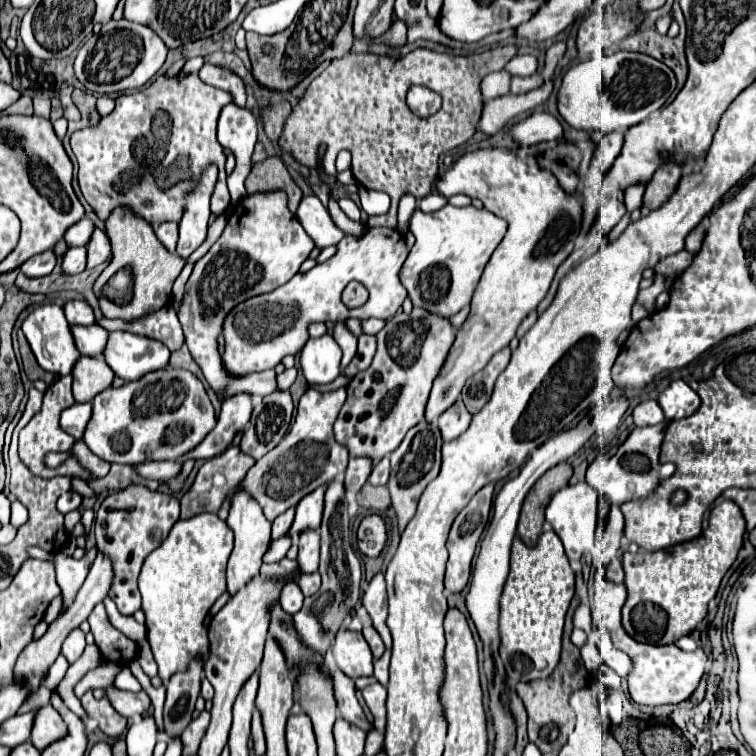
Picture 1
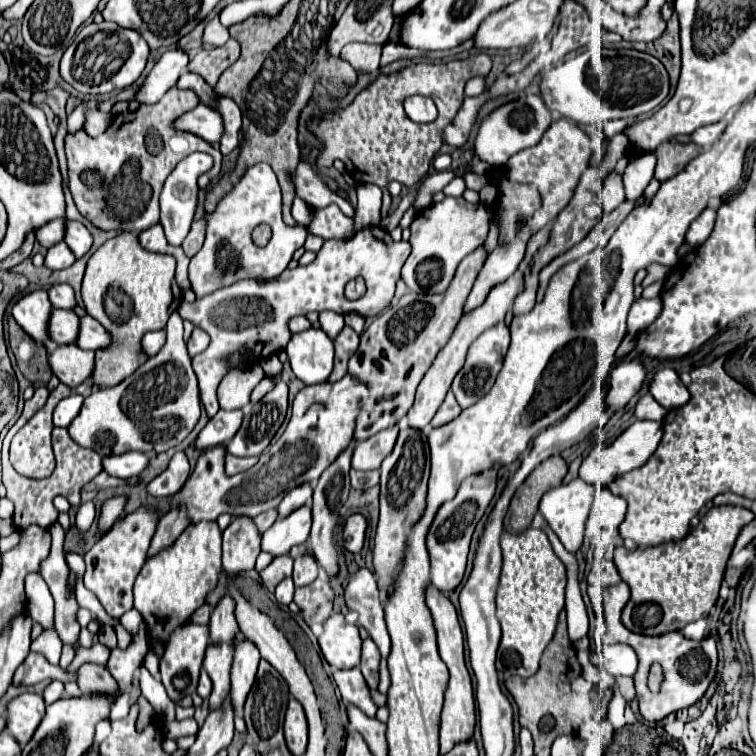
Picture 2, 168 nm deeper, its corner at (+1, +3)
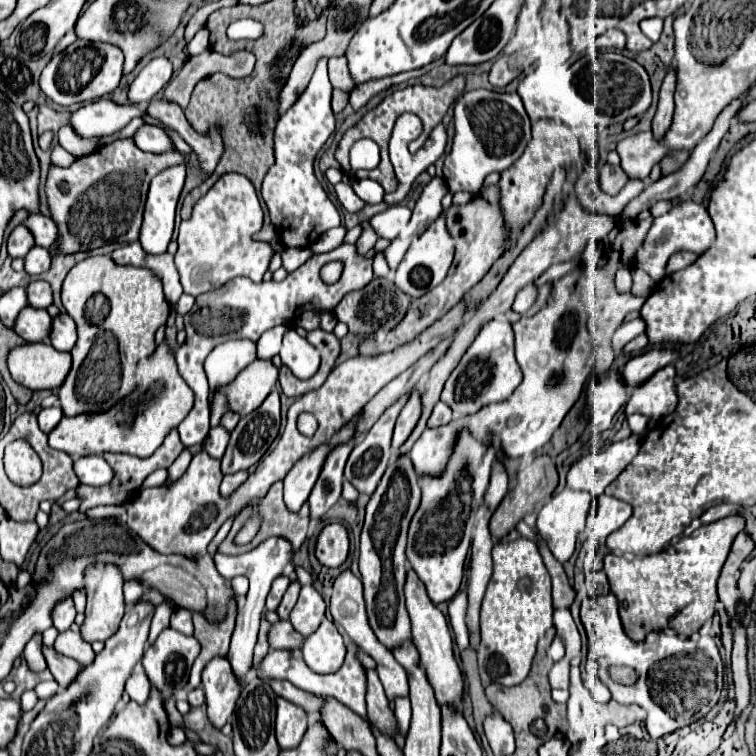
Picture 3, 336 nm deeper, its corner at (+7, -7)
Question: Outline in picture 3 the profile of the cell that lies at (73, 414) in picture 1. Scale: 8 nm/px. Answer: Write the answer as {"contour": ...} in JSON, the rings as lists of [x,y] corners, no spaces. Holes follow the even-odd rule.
{"contour":[[[55,404],[55,406],[51,406],[51,408],[43,408],[43,410],[39,412],[39,428],[41,428],[45,434],[49,434],[49,432],[59,424],[61,418],[63,418],[63,412],[61,412],[59,404]]]}

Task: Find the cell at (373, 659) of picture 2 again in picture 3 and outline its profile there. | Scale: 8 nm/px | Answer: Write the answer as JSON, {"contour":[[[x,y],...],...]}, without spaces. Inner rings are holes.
{"contour":[[[367,670],[367,718],[389,736],[395,734],[395,716],[375,670]]]}

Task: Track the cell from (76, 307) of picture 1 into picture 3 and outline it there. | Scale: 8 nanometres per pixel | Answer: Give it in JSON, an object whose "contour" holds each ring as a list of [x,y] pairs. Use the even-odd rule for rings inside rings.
{"contour":[[[37,282],[37,284],[29,284],[27,288],[27,298],[29,304],[33,308],[47,308],[53,304],[53,292],[51,292],[51,284],[47,282]]]}

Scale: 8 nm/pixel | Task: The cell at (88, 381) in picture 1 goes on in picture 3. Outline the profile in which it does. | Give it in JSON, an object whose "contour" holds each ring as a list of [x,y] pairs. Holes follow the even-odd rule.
{"contour":[[[49,342],[25,344],[11,350],[9,372],[15,382],[31,390],[55,390],[71,370],[71,356],[55,350]]]}

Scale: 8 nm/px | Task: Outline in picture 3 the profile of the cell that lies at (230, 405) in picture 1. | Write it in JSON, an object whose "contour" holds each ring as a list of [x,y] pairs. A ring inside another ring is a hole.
{"contour":[[[217,426],[217,428],[209,430],[209,436],[205,440],[205,450],[209,452],[209,456],[213,456],[213,458],[223,456],[223,452],[227,448],[227,442],[229,442],[229,434],[231,432],[227,432],[227,428],[223,428],[223,426]]]}

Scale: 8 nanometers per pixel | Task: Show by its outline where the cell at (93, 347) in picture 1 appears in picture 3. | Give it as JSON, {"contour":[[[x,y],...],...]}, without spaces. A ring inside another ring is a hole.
{"contour":[[[29,306],[19,314],[15,332],[29,344],[47,342],[51,334],[51,322],[53,318],[47,314],[47,310],[37,310]]]}

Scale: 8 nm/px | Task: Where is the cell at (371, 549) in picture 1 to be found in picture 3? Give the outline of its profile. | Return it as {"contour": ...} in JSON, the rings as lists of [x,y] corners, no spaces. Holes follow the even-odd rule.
{"contour":[[[327,524],[317,538],[317,558],[323,566],[337,568],[349,556],[349,534],[343,524]]]}

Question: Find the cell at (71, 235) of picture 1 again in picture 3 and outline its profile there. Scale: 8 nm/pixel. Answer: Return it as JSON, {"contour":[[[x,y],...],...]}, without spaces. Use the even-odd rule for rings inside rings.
{"contour":[[[17,226],[7,242],[7,250],[11,258],[25,258],[27,252],[35,246],[35,238],[31,236],[31,230],[25,226]]]}

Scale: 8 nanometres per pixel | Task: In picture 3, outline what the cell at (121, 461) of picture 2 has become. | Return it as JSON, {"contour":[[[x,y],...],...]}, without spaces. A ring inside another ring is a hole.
{"contour":[[[101,456],[79,458],[75,460],[73,466],[75,466],[75,474],[79,476],[81,484],[103,486],[103,484],[111,484],[111,480],[115,478],[115,470]]]}

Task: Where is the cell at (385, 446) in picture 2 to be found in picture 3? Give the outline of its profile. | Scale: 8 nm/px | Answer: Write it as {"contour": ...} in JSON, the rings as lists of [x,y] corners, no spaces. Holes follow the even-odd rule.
{"contour":[[[403,396],[399,402],[387,408],[387,412],[375,422],[375,426],[355,444],[347,460],[345,478],[361,494],[373,494],[387,468],[387,462],[391,458],[391,432],[407,398],[409,396]]]}

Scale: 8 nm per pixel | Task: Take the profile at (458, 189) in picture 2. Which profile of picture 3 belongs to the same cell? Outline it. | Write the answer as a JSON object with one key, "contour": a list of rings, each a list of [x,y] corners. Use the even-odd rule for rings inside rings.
{"contour":[[[471,90],[465,92],[455,102],[455,136],[453,136],[453,148],[445,158],[445,180],[449,172],[449,190],[451,194],[457,192],[479,192],[483,186],[483,180],[491,172],[503,172],[507,170],[525,150],[525,146],[531,140],[531,120],[523,108],[523,102],[519,100],[519,94],[497,94],[491,90]]]}

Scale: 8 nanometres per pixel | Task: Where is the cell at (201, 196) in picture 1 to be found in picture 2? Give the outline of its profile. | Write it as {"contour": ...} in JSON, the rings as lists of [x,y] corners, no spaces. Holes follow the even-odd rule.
{"contour":[[[195,152],[187,158],[183,158],[177,164],[177,168],[169,174],[169,178],[165,180],[165,186],[163,186],[161,196],[159,196],[159,208],[161,208],[159,224],[163,226],[165,238],[171,246],[181,246],[183,238],[189,232],[195,208],[197,208],[197,178],[199,178],[199,174],[203,174],[203,170],[209,170],[209,166],[213,166],[211,162],[213,162],[213,158],[209,158],[209,154]]]}

